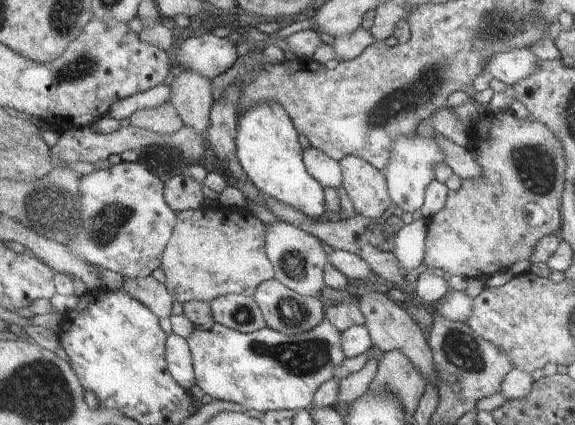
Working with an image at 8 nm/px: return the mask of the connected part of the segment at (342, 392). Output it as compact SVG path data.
M374 359L365 362L365 365L357 372L351 373L339 380L336 400L333 407L339 404L353 403L363 395L378 373L378 363Z

